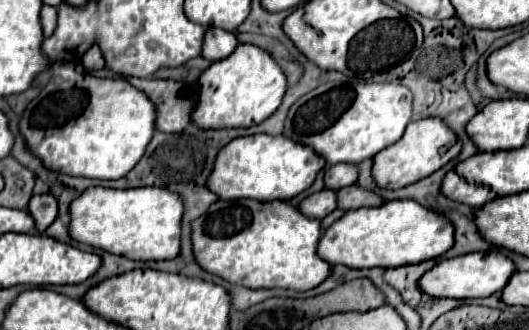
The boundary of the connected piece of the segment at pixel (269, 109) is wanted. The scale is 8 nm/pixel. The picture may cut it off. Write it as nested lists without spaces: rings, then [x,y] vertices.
[[[239,44],[237,50],[219,62],[213,62],[199,78],[201,92],[199,92],[199,104],[193,110],[193,124],[199,128],[249,128],[255,124],[261,124],[267,120],[283,102],[283,96],[287,92],[287,76],[283,68],[277,64],[277,60],[263,48],[255,44]]]

